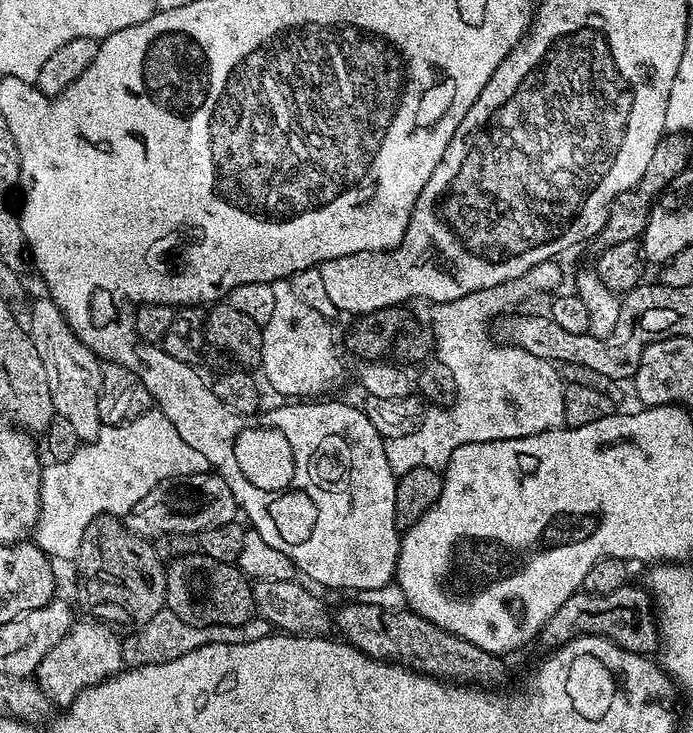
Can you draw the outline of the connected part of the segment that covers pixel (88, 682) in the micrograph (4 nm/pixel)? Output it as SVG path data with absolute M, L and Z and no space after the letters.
M95 619L73 623L70 631L48 651L46 658L37 666L34 673L35 683L53 705L67 706L82 694L82 690L101 684L109 676L121 671L120 659L121 637L115 636L109 625Z

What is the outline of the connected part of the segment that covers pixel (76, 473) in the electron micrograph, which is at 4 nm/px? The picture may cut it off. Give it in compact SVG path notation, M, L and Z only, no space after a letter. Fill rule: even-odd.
M149 410L139 416L134 423L101 427L99 436L91 442L81 443L80 448L70 458L49 463L40 474L40 513L36 519L34 542L53 561L75 561L78 546L82 546L82 534L86 534L86 526L105 514L127 514L154 490L163 477L171 473L194 471L208 472L206 458L194 450L194 446L186 446L178 430L170 426L170 418L158 410Z

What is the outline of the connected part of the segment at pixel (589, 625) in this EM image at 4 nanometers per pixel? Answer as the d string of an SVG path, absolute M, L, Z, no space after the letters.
M626 582L611 594L590 594L581 590L566 598L566 602L554 610L550 622L546 622L542 641L545 649L555 650L578 636L604 636L619 648L641 654L655 653L659 643L659 629L647 587L635 588L632 582Z

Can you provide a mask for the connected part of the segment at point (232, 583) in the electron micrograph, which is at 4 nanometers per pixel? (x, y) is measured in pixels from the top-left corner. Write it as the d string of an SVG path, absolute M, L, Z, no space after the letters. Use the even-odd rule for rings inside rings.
M193 550L178 557L172 565L167 565L164 577L167 611L178 614L187 624L196 624L199 628L213 628L216 624L238 626L252 619L256 612L248 577L236 564L218 562L205 552Z

